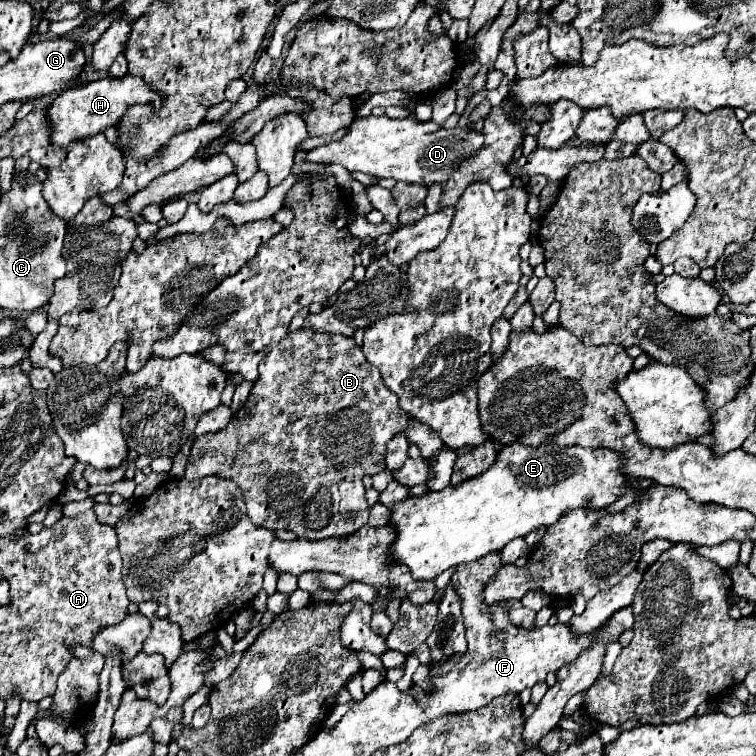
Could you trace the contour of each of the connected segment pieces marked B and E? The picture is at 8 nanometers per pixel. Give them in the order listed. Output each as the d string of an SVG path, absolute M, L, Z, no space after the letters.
M296 330L290 332L276 348L272 348L270 354L266 354L266 358L260 362L260 378L256 380L246 404L232 416L232 420L228 422L226 428L218 430L218 432L208 432L202 434L194 440L192 444L192 452L188 458L188 466L186 466L186 480L192 478L204 478L204 476L220 476L220 478L230 478L238 484L238 488L242 490L246 508L248 508L248 516L254 524L264 526L268 530L290 530L294 532L298 538L302 540L324 540L324 538L344 538L354 534L356 530L360 530L370 516L370 506L364 498L364 486L362 486L362 478L366 474L374 476L378 472L384 470L384 452L386 452L386 444L392 436L406 432L406 424L408 424L408 414L404 414L398 406L398 396L394 396L382 382L378 368L374 368L362 348L346 336L340 334L322 334L322 332L308 332L308 330Z
M510 444L498 452L496 462L476 478L464 480L456 486L446 486L440 492L426 492L424 496L408 496L390 512L388 524L396 530L396 540L390 548L390 560L410 568L414 580L436 580L444 570L462 562L472 562L488 552L502 550L510 540L524 538L538 526L552 526L566 510L574 508L606 508L626 492L626 476L620 472L620 456L604 448L580 446L520 446Z

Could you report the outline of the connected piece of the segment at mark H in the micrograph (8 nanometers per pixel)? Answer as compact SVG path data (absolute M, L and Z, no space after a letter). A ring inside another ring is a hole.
M122 76L122 78L106 78L96 80L82 86L70 86L62 94L58 94L48 108L48 118L54 124L52 134L52 146L68 146L74 140L86 140L88 136L96 136L104 132L110 126L118 126L122 122L122 116L126 108L136 104L148 104L154 108L154 112L160 110L164 102L164 96L150 88L140 76Z

